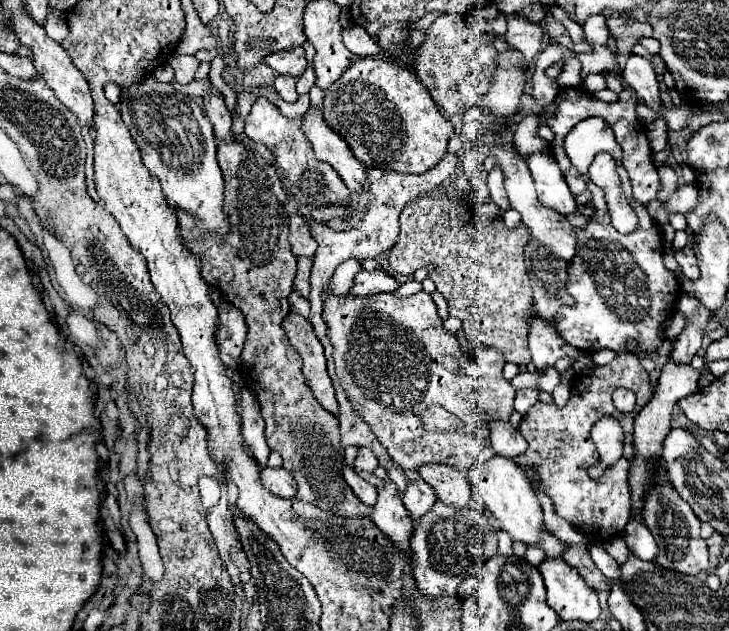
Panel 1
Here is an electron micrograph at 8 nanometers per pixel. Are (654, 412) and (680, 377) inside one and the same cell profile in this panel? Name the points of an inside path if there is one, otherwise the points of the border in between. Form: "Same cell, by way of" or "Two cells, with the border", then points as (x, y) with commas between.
Same cell, by way of (670, 395)

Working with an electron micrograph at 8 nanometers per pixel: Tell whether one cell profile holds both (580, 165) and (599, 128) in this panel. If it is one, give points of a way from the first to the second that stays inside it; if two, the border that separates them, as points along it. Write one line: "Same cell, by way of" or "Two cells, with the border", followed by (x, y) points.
Same cell, by way of (584, 145)

